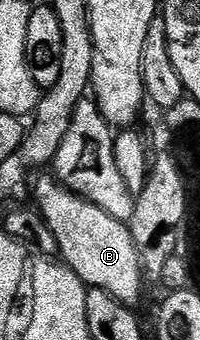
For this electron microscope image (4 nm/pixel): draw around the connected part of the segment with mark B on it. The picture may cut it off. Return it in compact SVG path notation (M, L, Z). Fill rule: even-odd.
M56 176L36 178L31 189L32 200L44 217L55 243L59 243L59 257L69 270L89 289L102 289L125 305L136 306L141 297L143 274L141 260L129 233L128 224L116 221L110 213L95 207L90 201L66 189Z

